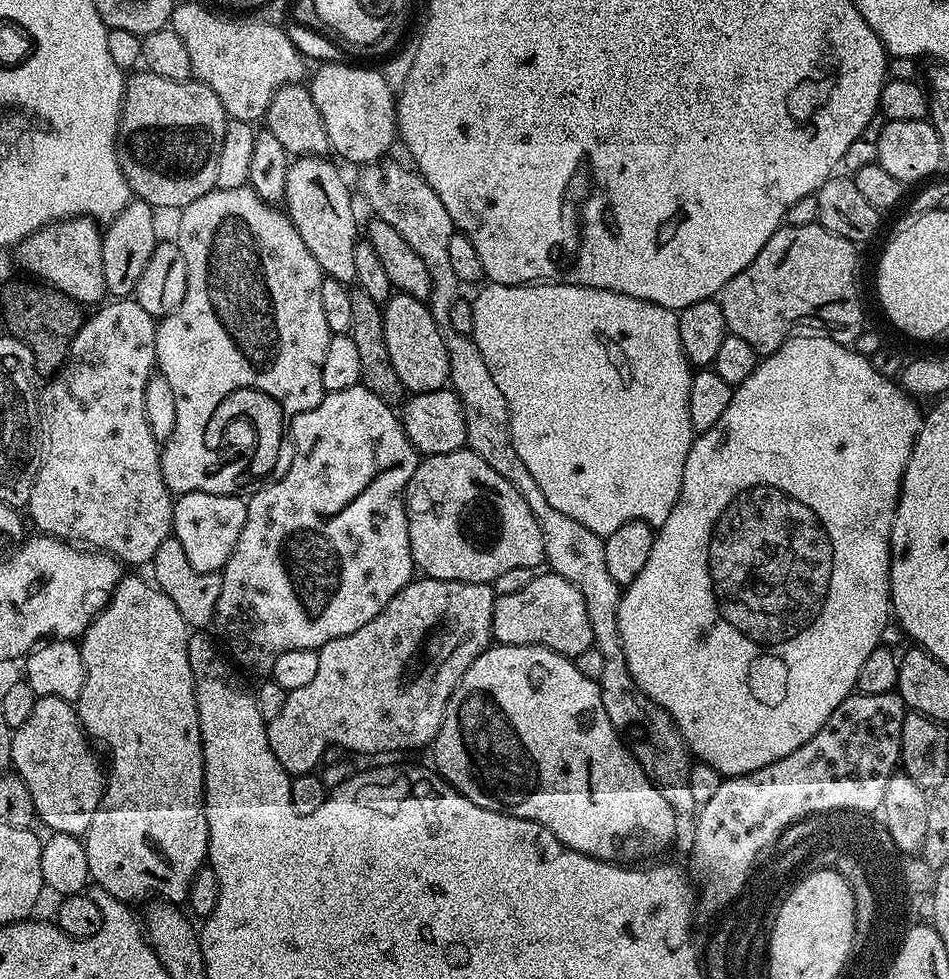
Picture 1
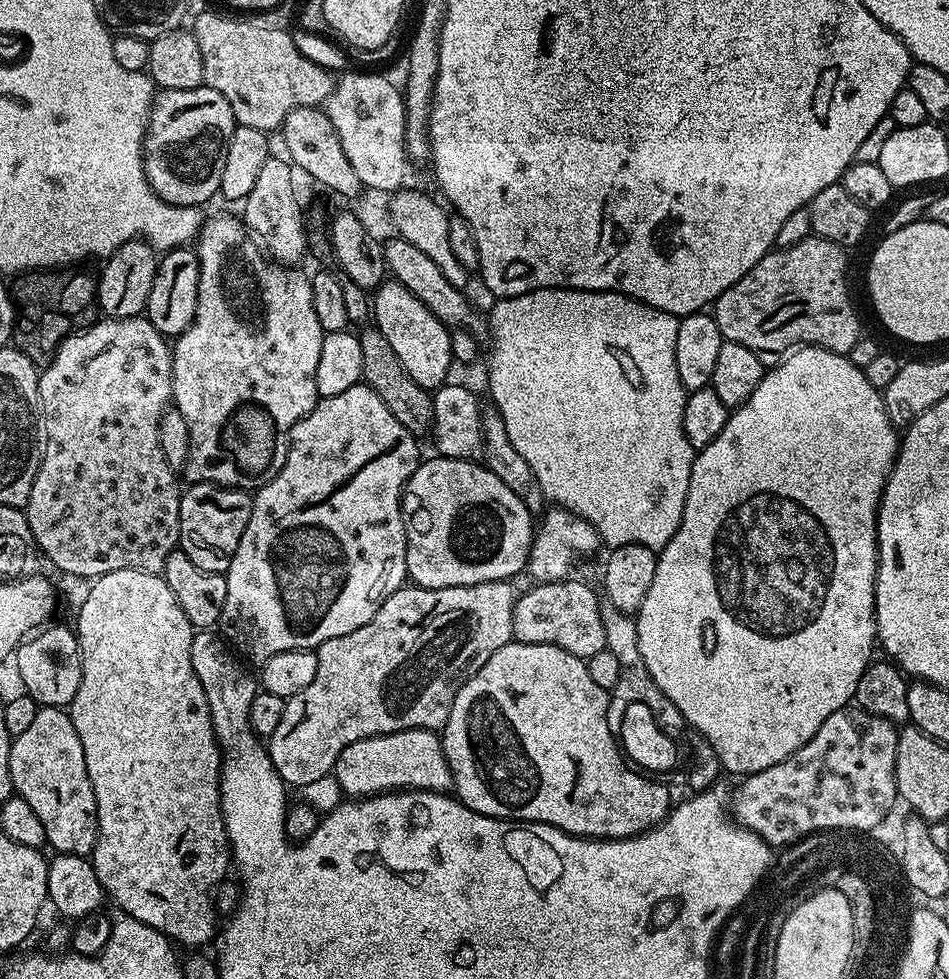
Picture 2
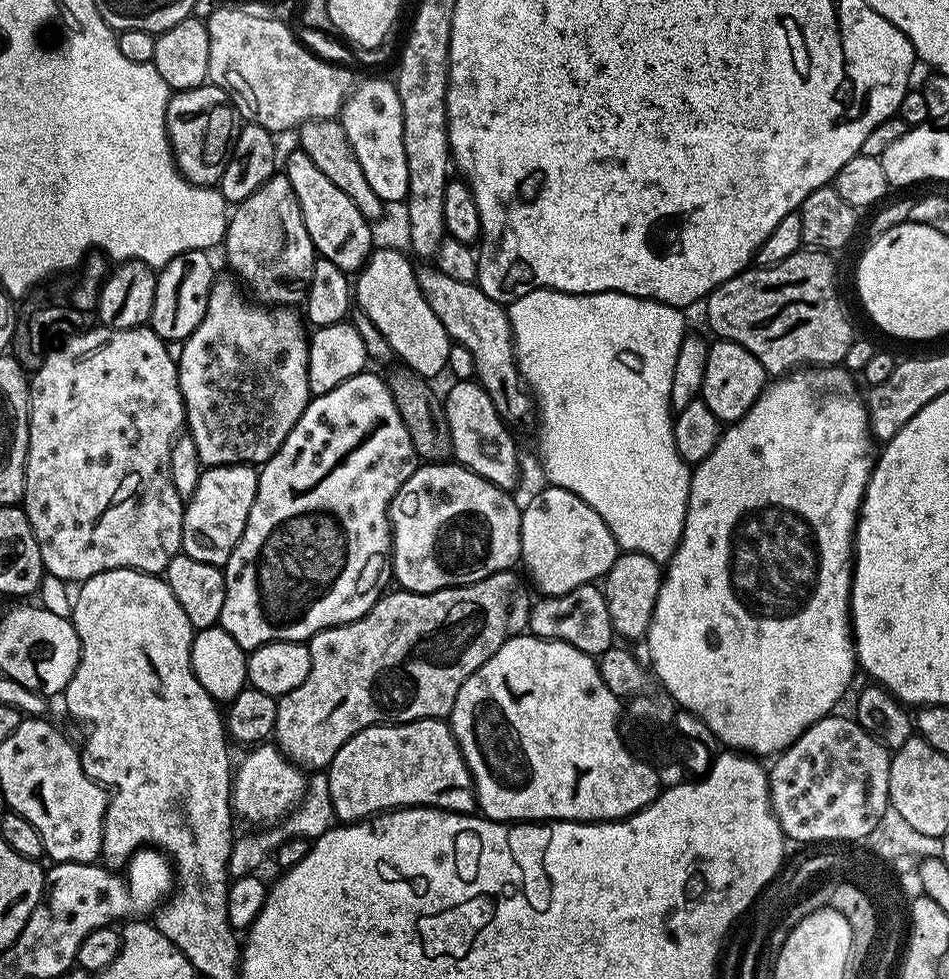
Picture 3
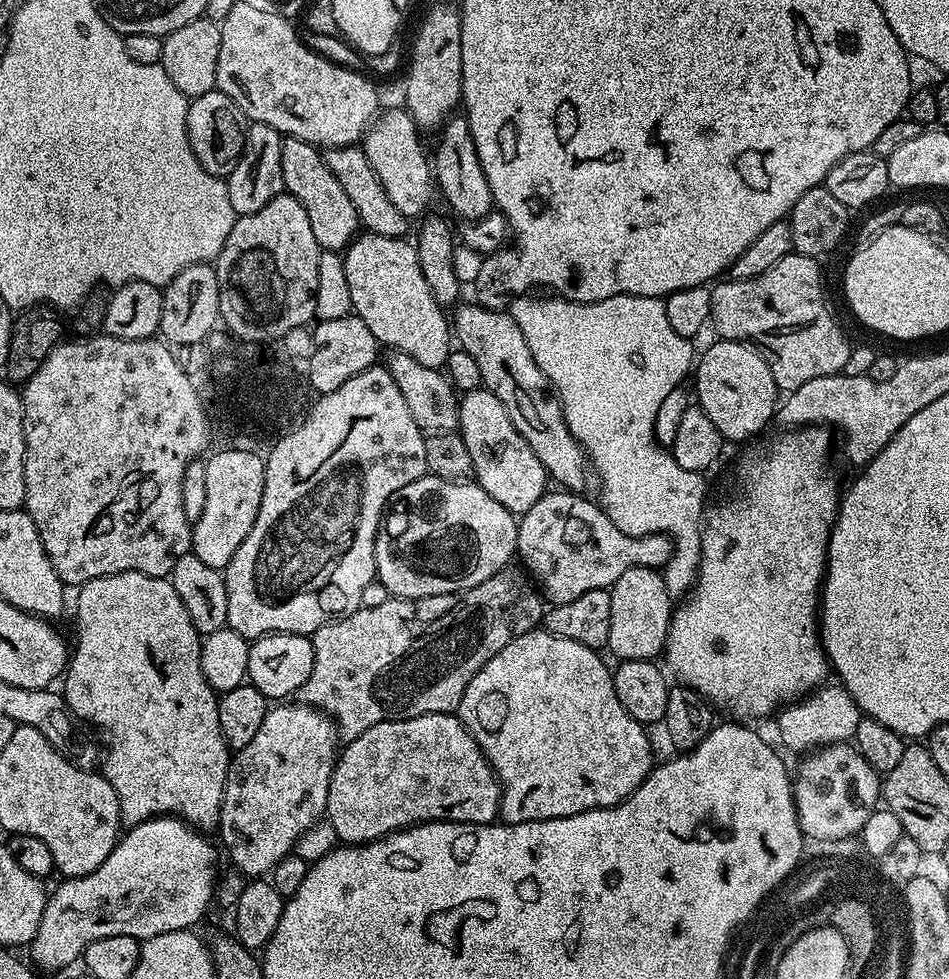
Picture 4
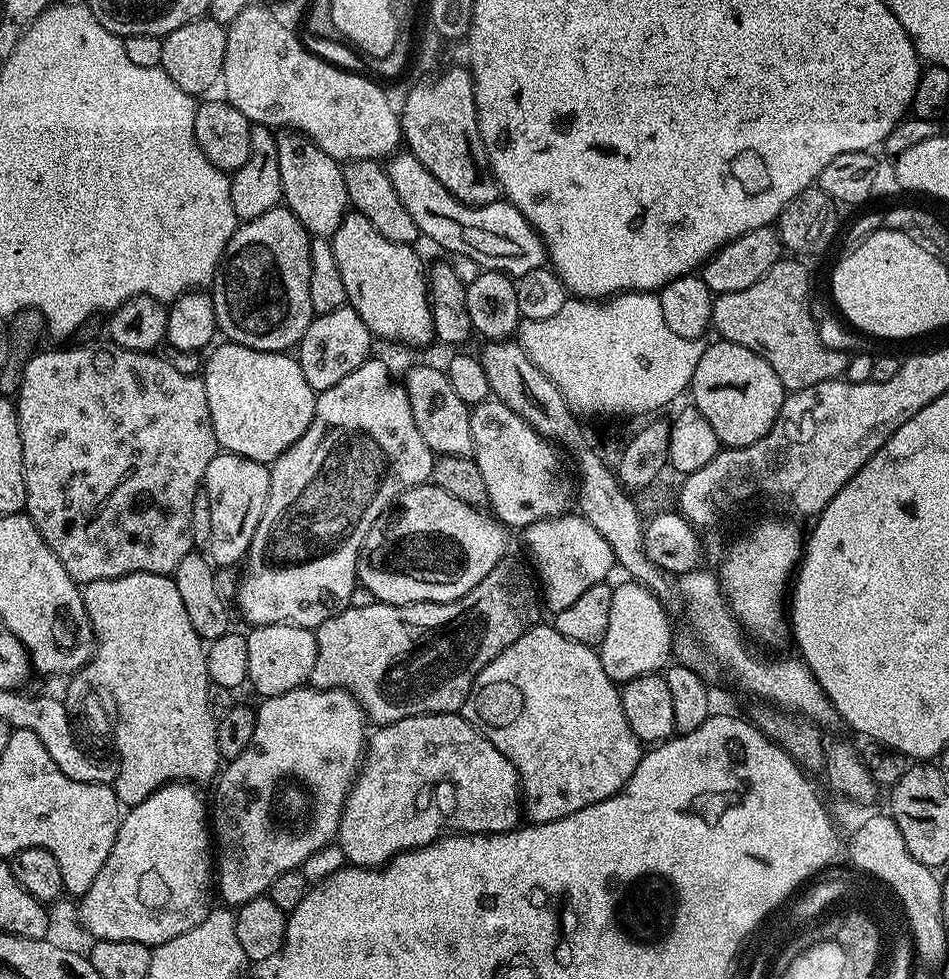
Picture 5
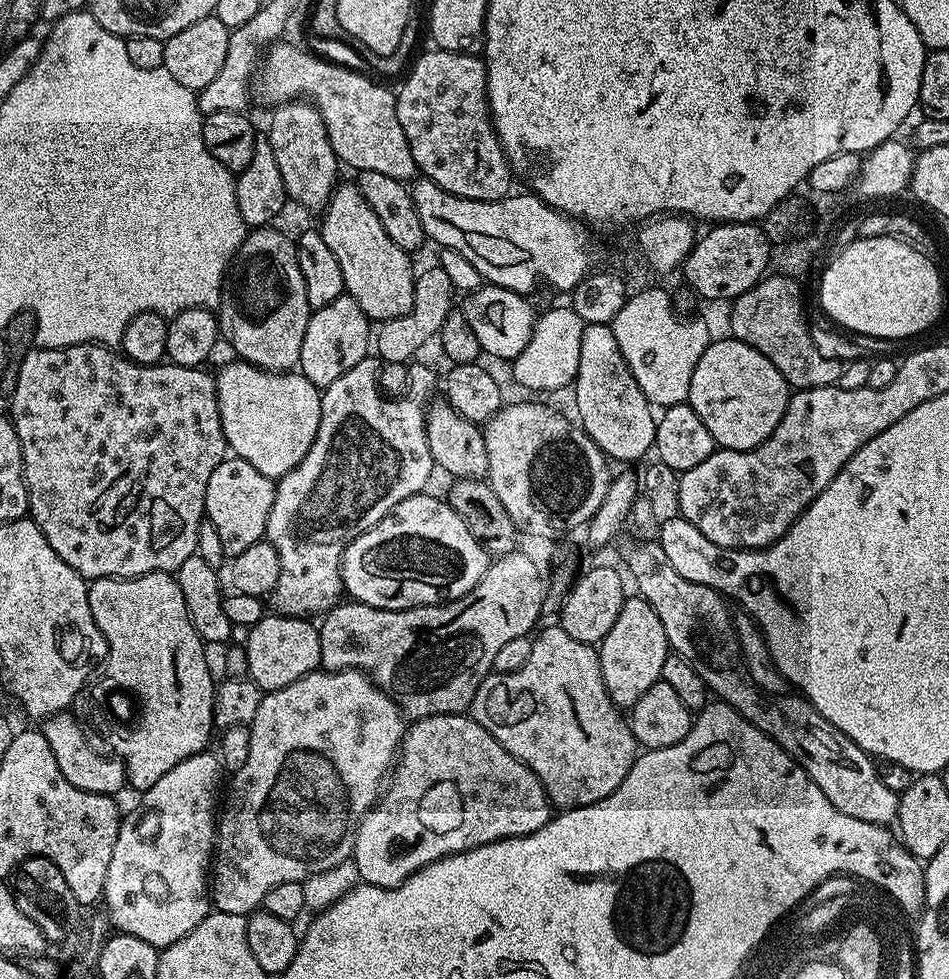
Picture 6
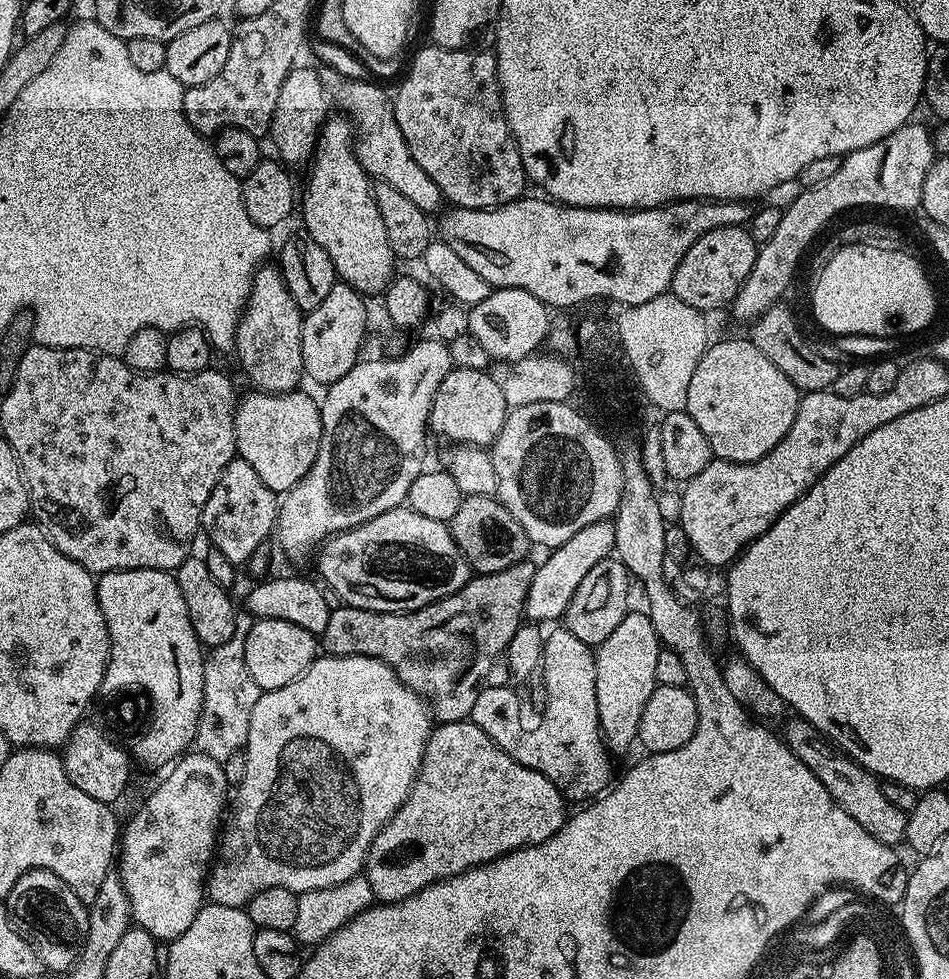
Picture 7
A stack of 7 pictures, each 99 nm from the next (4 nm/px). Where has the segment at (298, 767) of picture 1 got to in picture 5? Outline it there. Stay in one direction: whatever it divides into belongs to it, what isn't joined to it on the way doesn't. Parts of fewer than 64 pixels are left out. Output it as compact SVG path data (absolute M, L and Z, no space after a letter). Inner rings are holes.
M505 558L494 566L494 570L490 570L490 574L486 574L486 578L482 578L482 582L478 582L478 586L474 586L474 590L470 590L462 598L450 602L442 602L441 604L381 604L379 602L367 602L368 604L360 605L357 603L355 606L349 606L344 611L326 618L326 622L322 622L320 627L315 629L316 657L314 658L314 670L310 674L308 684L314 688L341 688L346 690L362 706L365 717L376 726L393 724L402 718L410 718L411 716L433 716L435 712L459 713L463 709L466 698L470 694L480 671L499 652L510 647L527 628L537 623L539 616L536 615L539 614L540 608L542 612L542 600L538 595L538 584L533 573L527 567L525 568L518 561Z

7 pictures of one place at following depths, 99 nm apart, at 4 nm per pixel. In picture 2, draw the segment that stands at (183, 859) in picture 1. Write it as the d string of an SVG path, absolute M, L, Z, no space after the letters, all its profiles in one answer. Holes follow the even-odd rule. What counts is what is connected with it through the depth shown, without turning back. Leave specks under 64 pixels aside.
M127 568L102 574L89 584L92 585L89 586L88 593L80 604L80 613L76 616L76 624L74 623L76 641L80 647L82 682L78 682L78 694L74 694L72 699L70 715L74 722L74 730L78 730L78 738L82 742L86 774L90 774L90 786L96 799L96 844L90 857L92 869L104 888L105 897L109 901L113 900L121 908L119 911L123 915L138 922L146 922L146 926L158 930L177 945L185 944L188 950L196 950L204 946L200 944L206 943L211 936L213 939L217 935L218 913L214 903L214 889L229 875L230 849L220 809L222 753L210 722L208 699L202 690L202 682L198 682L198 674L194 674L194 662L190 662L194 629L186 614L182 614L182 606L178 606L178 598L174 598L174 590L170 590L163 575Z

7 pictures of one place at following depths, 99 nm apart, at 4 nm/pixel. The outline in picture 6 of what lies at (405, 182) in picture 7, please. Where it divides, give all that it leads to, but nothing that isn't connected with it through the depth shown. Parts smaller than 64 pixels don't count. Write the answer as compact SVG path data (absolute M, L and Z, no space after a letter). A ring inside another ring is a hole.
M277 42L265 51L258 75L254 80L254 88L268 106L285 104L288 100L303 98L314 105L322 122L326 122L326 134L330 138L330 146L334 150L337 161L341 165L349 164L356 168L357 173L366 170L379 170L389 178L398 178L408 182L417 175L418 169L414 162L414 154L410 154L410 146L406 142L406 134L402 130L402 122L398 122L396 113L396 92L383 88L371 80L371 75L364 72L352 71L342 65L333 64L329 60L321 59L311 51L295 48L292 44Z

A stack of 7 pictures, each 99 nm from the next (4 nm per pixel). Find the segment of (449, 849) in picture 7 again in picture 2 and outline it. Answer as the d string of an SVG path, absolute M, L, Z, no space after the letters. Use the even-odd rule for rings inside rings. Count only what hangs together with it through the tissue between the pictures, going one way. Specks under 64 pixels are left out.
M431 728L398 730L350 742L338 754L334 775L341 793L348 798L379 796L389 790L427 790L447 793L452 788L443 739Z

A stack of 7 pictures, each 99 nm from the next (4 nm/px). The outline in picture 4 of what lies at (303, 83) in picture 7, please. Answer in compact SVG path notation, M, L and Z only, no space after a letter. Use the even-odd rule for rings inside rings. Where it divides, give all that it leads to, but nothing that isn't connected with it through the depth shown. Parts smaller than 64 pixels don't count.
M293 136L282 139L282 178L287 195L298 198L298 202L306 206L310 230L314 230L314 238L318 238L321 249L326 252L343 253L356 239L362 225L354 210L354 202L346 198L346 190L338 186L338 178L330 174L330 166L326 166L321 149Z

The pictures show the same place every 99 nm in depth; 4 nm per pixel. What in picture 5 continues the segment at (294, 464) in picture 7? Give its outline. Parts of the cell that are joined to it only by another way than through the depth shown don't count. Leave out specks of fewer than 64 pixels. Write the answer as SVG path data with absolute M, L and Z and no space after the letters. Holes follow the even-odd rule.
M232 341L223 343L202 371L216 443L236 456L271 464L309 428L317 393L306 381L297 357L258 351Z

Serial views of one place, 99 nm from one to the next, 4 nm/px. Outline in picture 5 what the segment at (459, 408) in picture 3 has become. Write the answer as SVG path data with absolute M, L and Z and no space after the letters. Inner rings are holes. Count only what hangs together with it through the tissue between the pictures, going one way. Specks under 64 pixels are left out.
M495 398L475 405L470 411L470 434L472 456L486 481L487 507L501 524L523 530L539 520L565 515L573 507L574 476L564 465L565 457L556 456L557 449L510 406Z

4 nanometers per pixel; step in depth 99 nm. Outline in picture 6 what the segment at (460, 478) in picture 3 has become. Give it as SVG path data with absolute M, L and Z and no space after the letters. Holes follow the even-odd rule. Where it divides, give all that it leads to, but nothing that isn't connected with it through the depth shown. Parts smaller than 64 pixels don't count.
M417 494L398 502L370 530L366 530L354 542L350 542L340 559L340 583L353 601L382 610L406 610L421 608L427 604L446 604L462 598L486 574L490 563L481 541L470 534L466 522L458 518L447 499L429 494Z

